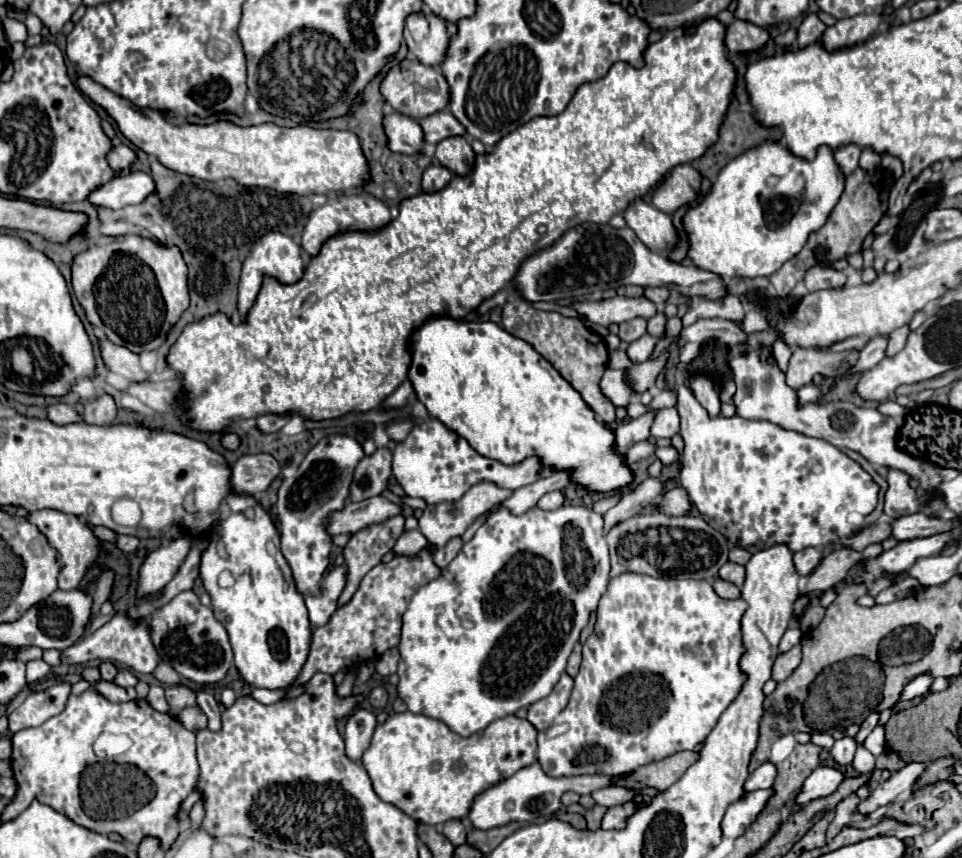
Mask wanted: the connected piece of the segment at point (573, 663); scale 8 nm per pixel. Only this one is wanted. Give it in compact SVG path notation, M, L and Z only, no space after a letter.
M576 644L574 650L572 650L572 656L570 656L570 660L568 660L568 666L566 666L566 674L570 674L572 678L578 674L578 668L580 668L580 662L582 662L580 650L582 650L582 646Z

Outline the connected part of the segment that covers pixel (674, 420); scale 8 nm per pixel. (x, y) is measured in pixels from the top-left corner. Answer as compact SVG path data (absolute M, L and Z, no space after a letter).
M662 408L656 414L656 420L652 424L652 436L654 438L672 438L680 430L680 416L676 408Z

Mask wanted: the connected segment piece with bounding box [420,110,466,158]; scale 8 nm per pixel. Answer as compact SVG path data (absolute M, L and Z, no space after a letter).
M442 110L442 112L422 118L420 126L424 130L422 152L431 158L434 158L436 145L440 140L450 138L450 136L466 136L466 128L454 118L450 110Z

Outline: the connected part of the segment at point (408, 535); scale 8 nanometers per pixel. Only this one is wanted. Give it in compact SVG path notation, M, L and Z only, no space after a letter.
M412 530L412 532L404 532L398 538L398 542L394 546L394 552L396 554L404 554L404 556L414 556L422 548L428 548L428 540L422 536L420 530Z

